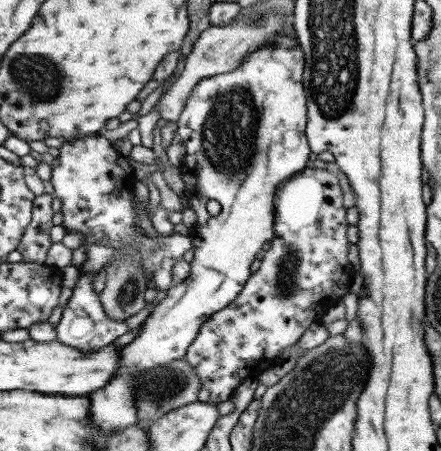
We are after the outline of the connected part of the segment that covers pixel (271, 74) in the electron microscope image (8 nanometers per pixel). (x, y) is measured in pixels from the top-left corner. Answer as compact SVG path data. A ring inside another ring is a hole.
M279 35L275 41L265 43L265 45L262 45L256 51L246 55L245 60L236 69L215 75L214 77L201 79L200 81L197 81L196 85L191 89L191 94L187 99L187 103L183 106L182 111L179 113L176 120L176 136L179 138L184 148L184 157L179 167L179 175L184 184L182 198L188 202L189 208L196 215L196 221L190 228L189 234L192 240L192 249L194 249L192 262L189 264L188 277L186 277L186 280L182 281L182 284L175 284L174 287L170 287L166 290L166 296L154 306L152 313L142 322L141 330L138 335L136 335L134 340L128 345L122 347L123 363L121 363L121 369L117 371L117 375L113 377L113 381L108 383L105 389L95 391L94 394L90 395L90 399L93 403L93 409L91 409L91 412L93 413L93 424L96 424L103 434L108 435L111 431L119 432L120 430L133 426L139 422L139 419L137 418L137 383L141 378L141 373L151 370L154 366L161 366L162 364L167 364L175 359L184 357L189 346L197 338L201 323L204 323L213 313L226 307L226 305L238 295L242 286L244 286L244 283L248 280L250 275L250 265L252 265L256 253L260 251L264 243L272 240L272 237L274 236L273 200L276 188L280 183L285 182L295 173L306 168L306 161L308 161L308 155L310 155L311 152L304 133L307 117L305 106L306 96L304 89L302 89L303 63L303 53L294 36L289 37L289 35ZM208 201L216 201L220 204L220 212L216 217L211 217L208 214L208 211L206 211L205 205Z

